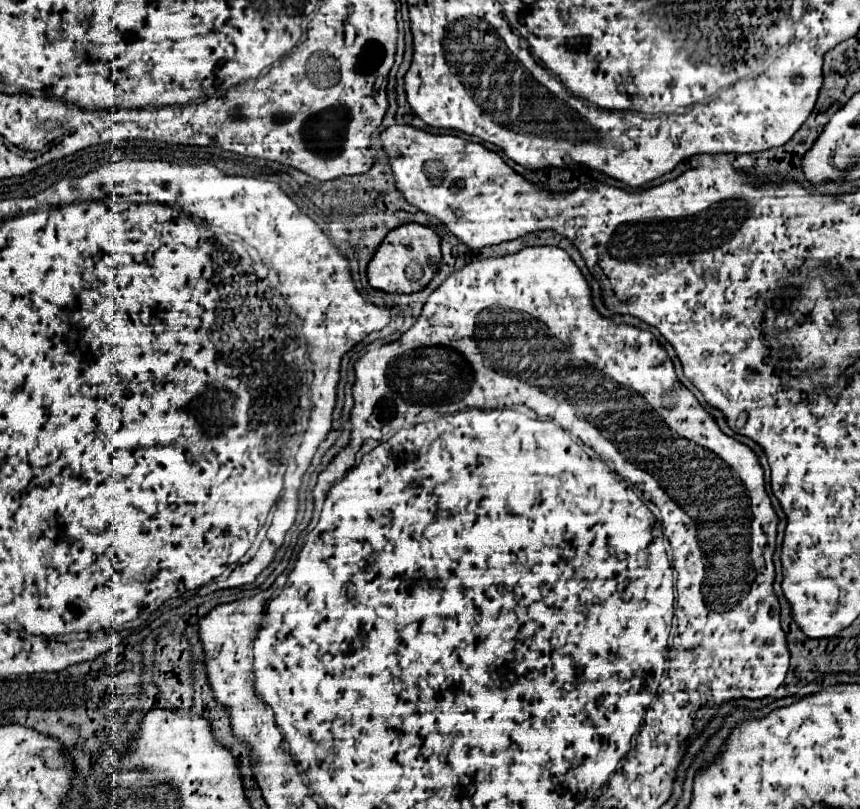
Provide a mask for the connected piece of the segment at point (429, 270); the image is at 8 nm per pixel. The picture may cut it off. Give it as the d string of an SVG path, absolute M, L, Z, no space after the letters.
M405 223L385 237L375 257L369 263L367 277L371 287L387 293L417 293L425 289L437 275L441 265L441 239L439 235L423 225Z

